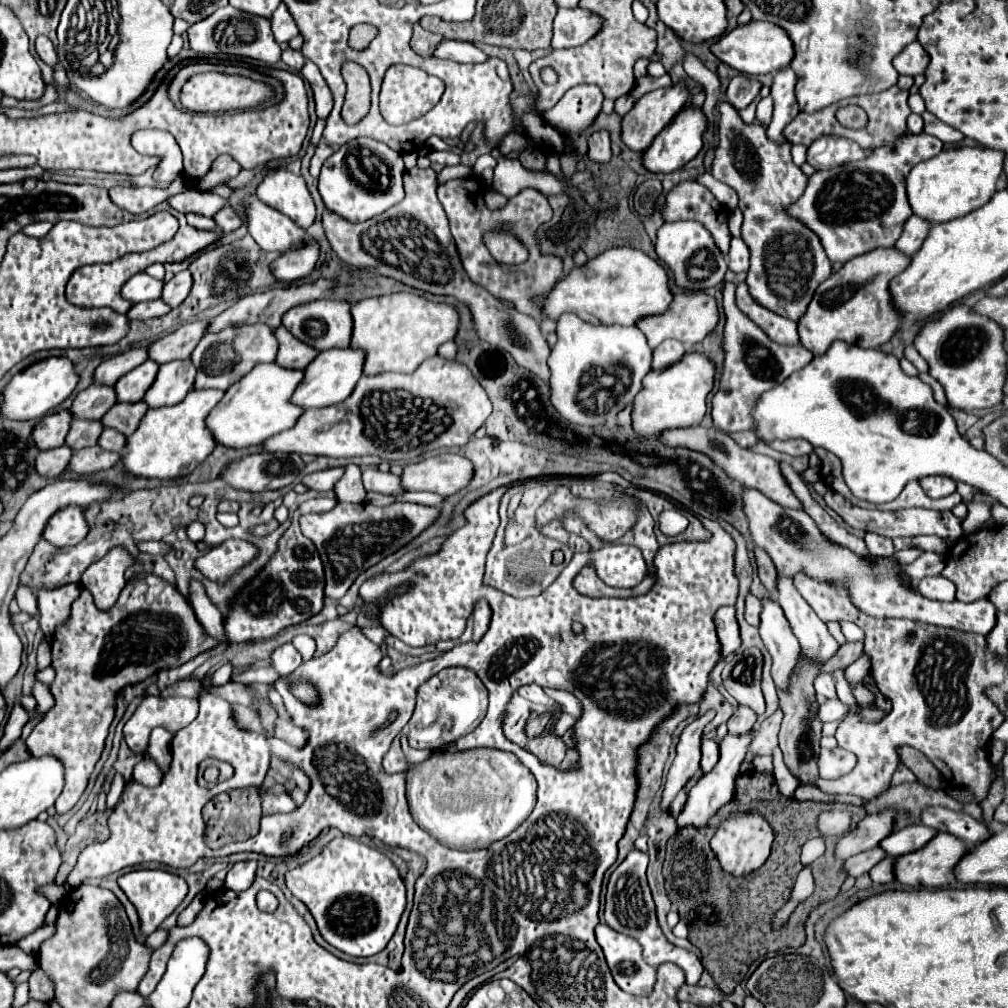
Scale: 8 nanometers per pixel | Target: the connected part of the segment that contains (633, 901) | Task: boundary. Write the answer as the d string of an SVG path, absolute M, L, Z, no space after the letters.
M631 850L629 856L613 870L609 884L607 884L607 904L605 904L605 922L617 932L633 936L643 946L643 958L649 966L657 968L663 962L677 964L687 978L687 984L697 984L703 972L703 964L697 958L695 952L673 946L665 934L661 932L661 926L655 916L655 902L651 898L651 890L647 886L645 870L647 870L647 854L641 850Z

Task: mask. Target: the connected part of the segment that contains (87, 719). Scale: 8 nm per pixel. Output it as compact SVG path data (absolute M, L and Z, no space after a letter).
M155 574L133 576L119 598L109 612L101 612L95 610L91 592L83 590L71 606L69 620L59 624L53 634L51 654L57 676L51 692L55 706L29 734L27 746L33 756L55 754L65 762L65 788L55 802L57 814L69 812L87 788L89 776L105 748L117 692L127 684L143 682L165 668L177 668L197 654L219 646L201 628L183 594Z

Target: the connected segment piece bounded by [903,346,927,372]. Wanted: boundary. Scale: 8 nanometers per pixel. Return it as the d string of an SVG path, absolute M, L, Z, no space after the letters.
M905 346L903 356L905 356L905 358L907 358L919 372L927 372L927 362L919 356L919 352L917 352L913 346Z

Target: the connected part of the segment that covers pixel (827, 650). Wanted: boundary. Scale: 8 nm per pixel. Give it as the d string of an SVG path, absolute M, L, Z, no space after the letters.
M777 576L777 602L781 604L793 634L797 636L801 650L811 660L827 660L835 654L837 642L829 634L825 622L813 612L813 608L795 590L793 578Z

